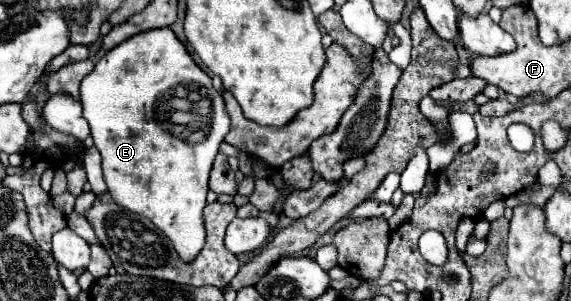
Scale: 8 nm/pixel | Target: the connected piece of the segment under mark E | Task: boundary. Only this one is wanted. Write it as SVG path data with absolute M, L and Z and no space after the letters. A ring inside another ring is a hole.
M159 28L141 32L139 36L133 36L109 50L95 64L95 70L83 80L81 104L83 116L91 126L95 148L103 156L103 174L115 204L151 220L171 240L183 262L195 260L205 244L203 208L207 206L209 172L219 152L219 144L229 132L229 114L225 110L223 98L213 90L211 78L195 64L171 28ZM175 98L185 98L191 104L191 110L185 114L179 110L167 114L169 118L165 126L159 120L159 112L165 114L171 100Z

